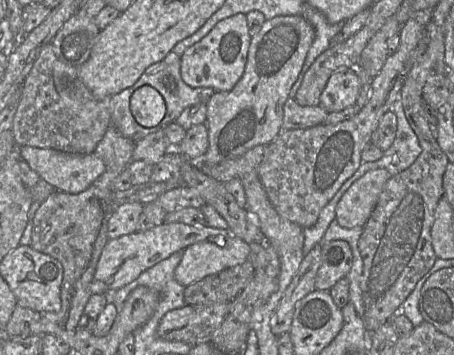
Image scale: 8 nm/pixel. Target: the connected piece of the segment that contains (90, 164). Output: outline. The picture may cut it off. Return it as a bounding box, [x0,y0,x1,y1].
[20,146,106,193]

